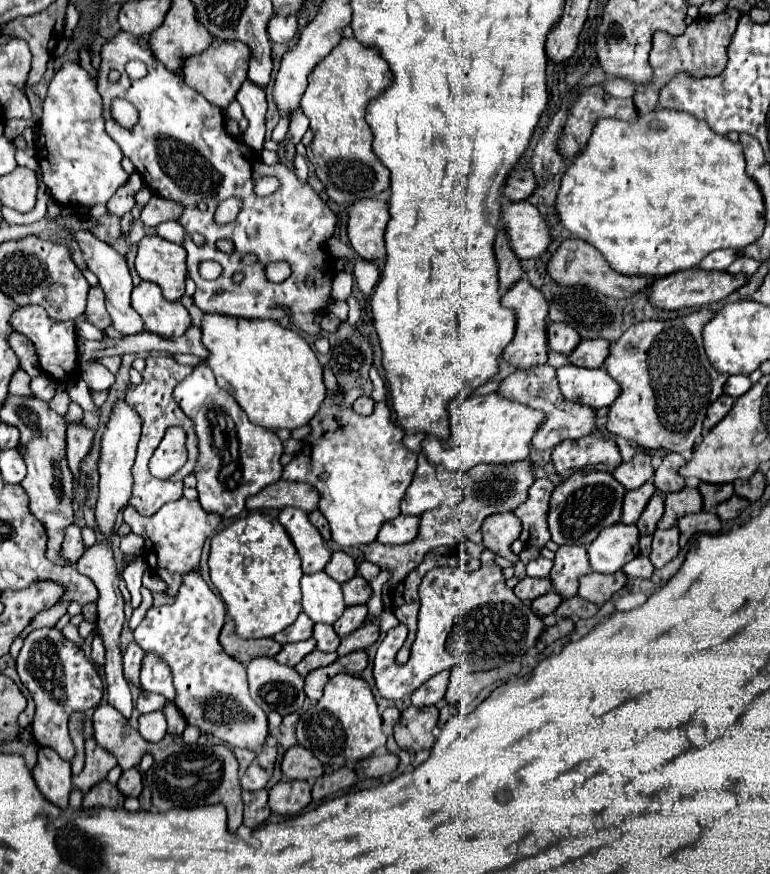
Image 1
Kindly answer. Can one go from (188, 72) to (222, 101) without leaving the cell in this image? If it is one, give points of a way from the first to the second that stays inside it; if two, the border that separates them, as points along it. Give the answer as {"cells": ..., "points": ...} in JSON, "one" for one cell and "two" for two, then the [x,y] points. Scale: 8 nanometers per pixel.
{"cells":"one","points":[[213,78]]}

